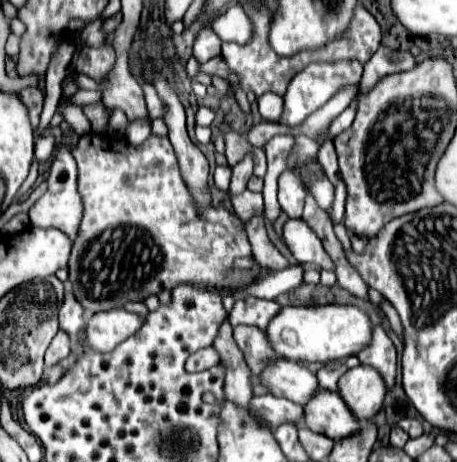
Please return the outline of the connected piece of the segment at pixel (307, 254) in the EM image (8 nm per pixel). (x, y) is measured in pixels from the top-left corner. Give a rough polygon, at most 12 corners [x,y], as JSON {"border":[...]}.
{"border":[[287,220],[283,238],[297,262],[335,264],[305,220]]}

